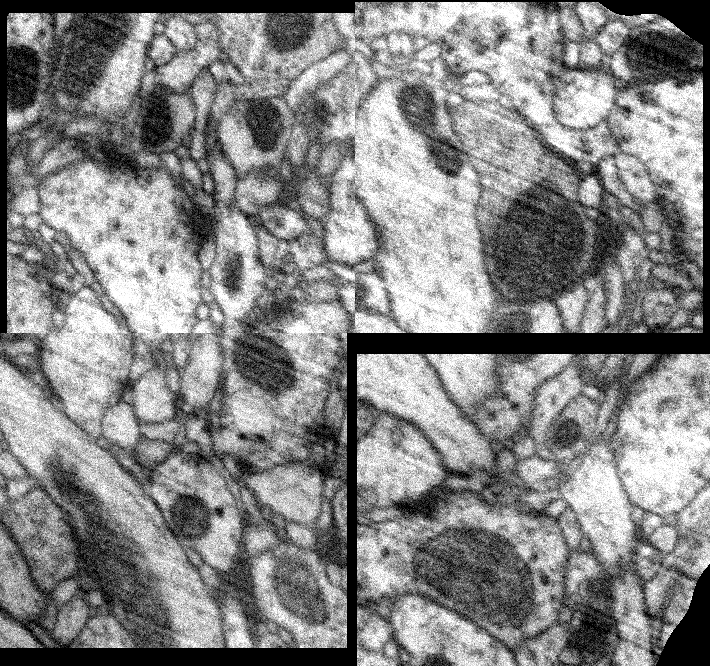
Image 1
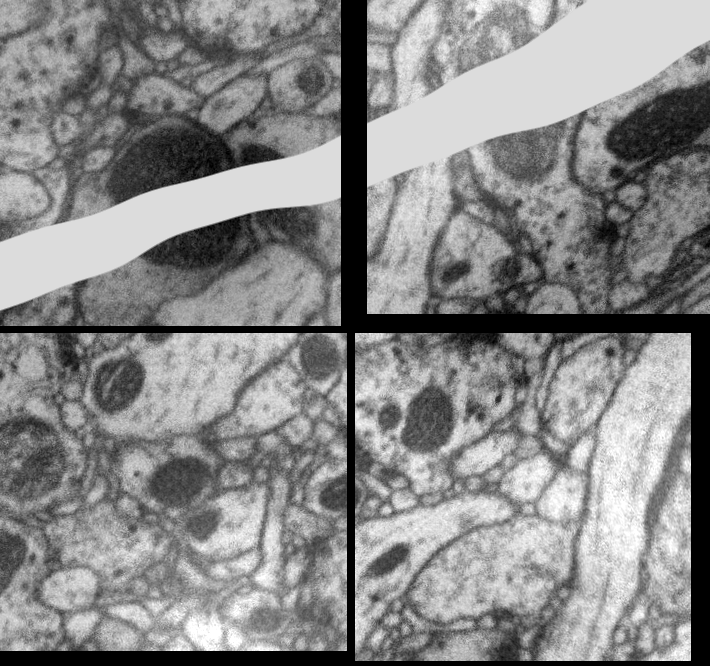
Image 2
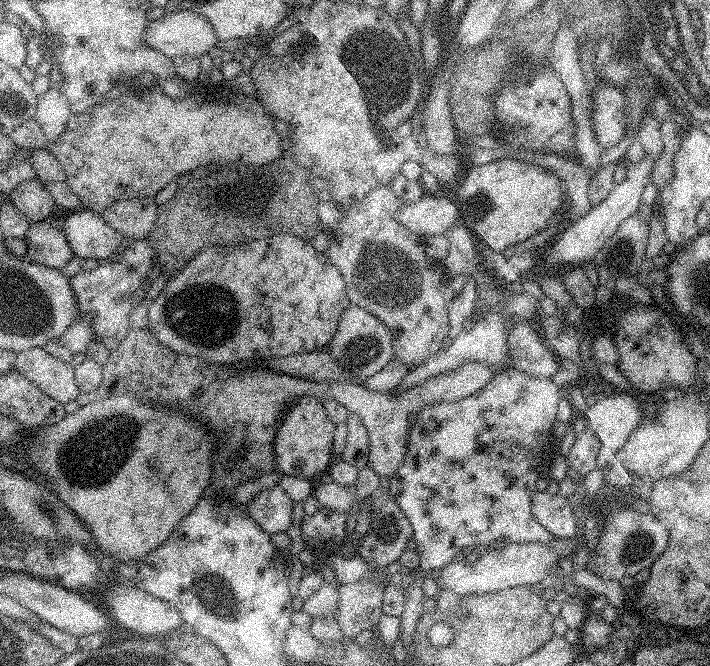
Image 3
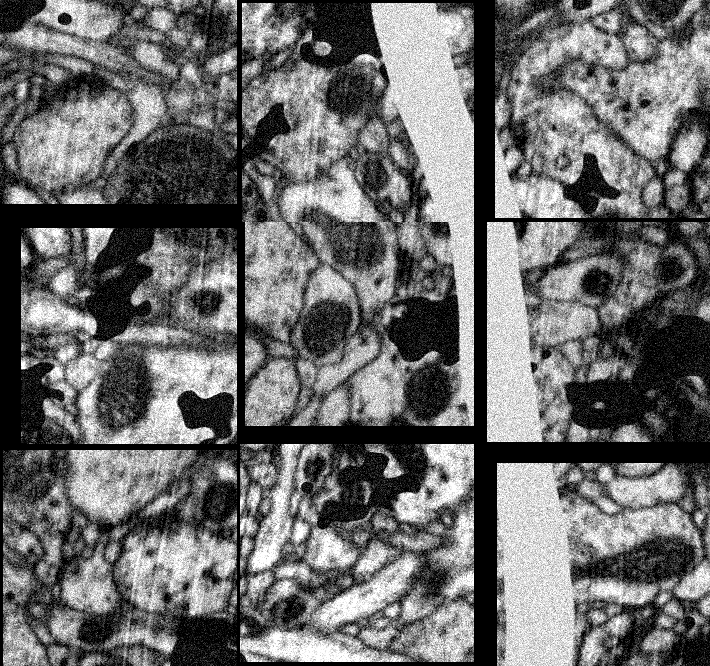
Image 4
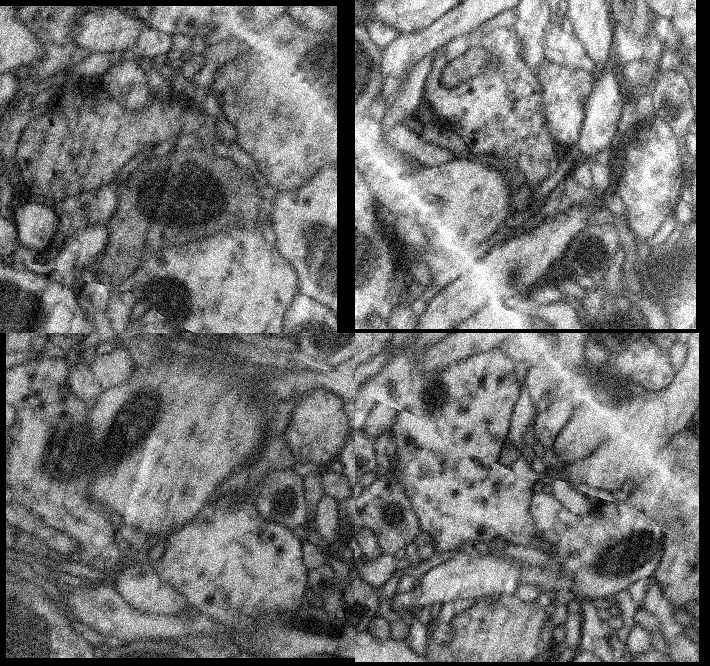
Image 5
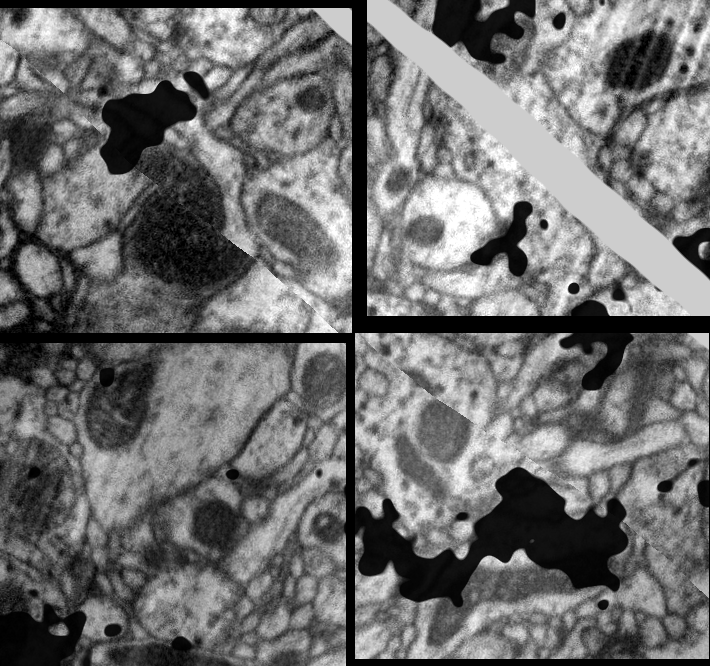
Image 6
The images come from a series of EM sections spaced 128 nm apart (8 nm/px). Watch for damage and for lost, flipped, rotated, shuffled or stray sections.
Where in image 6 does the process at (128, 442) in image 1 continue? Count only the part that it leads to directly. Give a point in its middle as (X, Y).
(583, 457)

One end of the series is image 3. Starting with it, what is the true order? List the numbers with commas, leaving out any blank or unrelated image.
3, 5, 4, 6, 2, 1

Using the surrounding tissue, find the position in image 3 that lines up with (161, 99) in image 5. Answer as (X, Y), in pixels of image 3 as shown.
(204, 110)

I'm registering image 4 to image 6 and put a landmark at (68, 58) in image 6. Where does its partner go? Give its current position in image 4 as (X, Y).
(68, 42)

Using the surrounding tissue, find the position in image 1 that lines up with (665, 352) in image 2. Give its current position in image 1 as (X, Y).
(184, 600)

